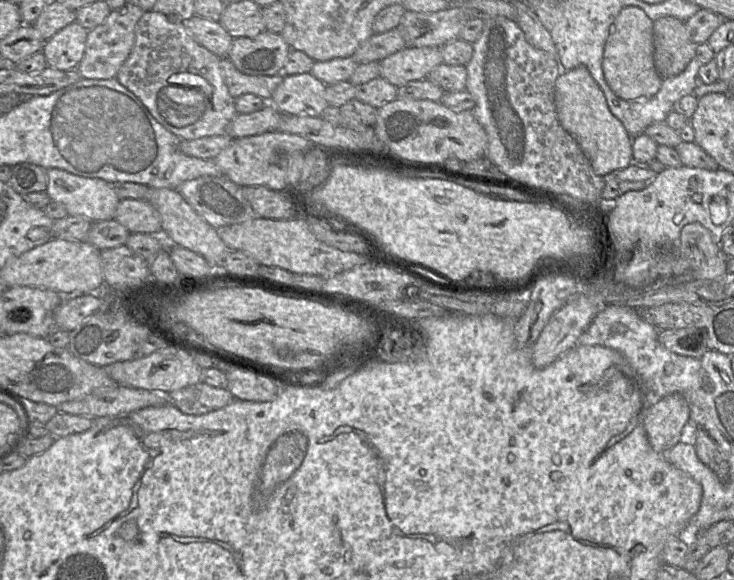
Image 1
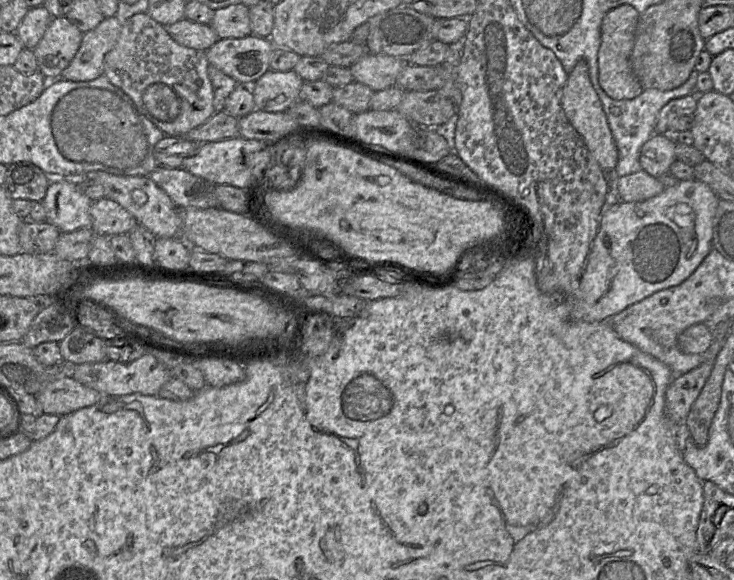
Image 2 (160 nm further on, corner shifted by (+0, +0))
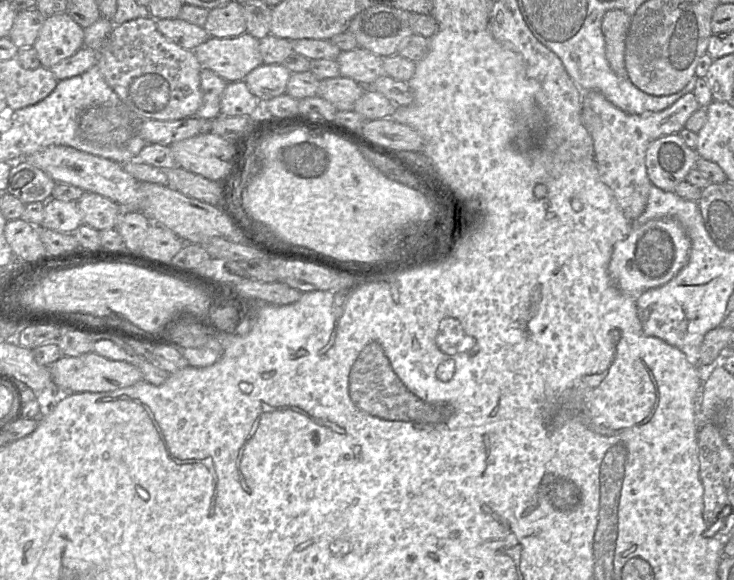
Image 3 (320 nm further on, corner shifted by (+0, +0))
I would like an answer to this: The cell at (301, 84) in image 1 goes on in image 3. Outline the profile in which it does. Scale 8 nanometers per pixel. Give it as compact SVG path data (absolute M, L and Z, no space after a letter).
M261 64L243 79L249 91L260 101L286 94L291 72L282 64Z

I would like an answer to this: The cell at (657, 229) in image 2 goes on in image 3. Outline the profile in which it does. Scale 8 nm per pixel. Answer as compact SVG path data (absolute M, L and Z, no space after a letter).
M654 219L643 225L632 222L632 230L626 239L617 241L613 247L608 273L622 292L637 296L672 280L688 262L690 248L689 237L672 219Z

